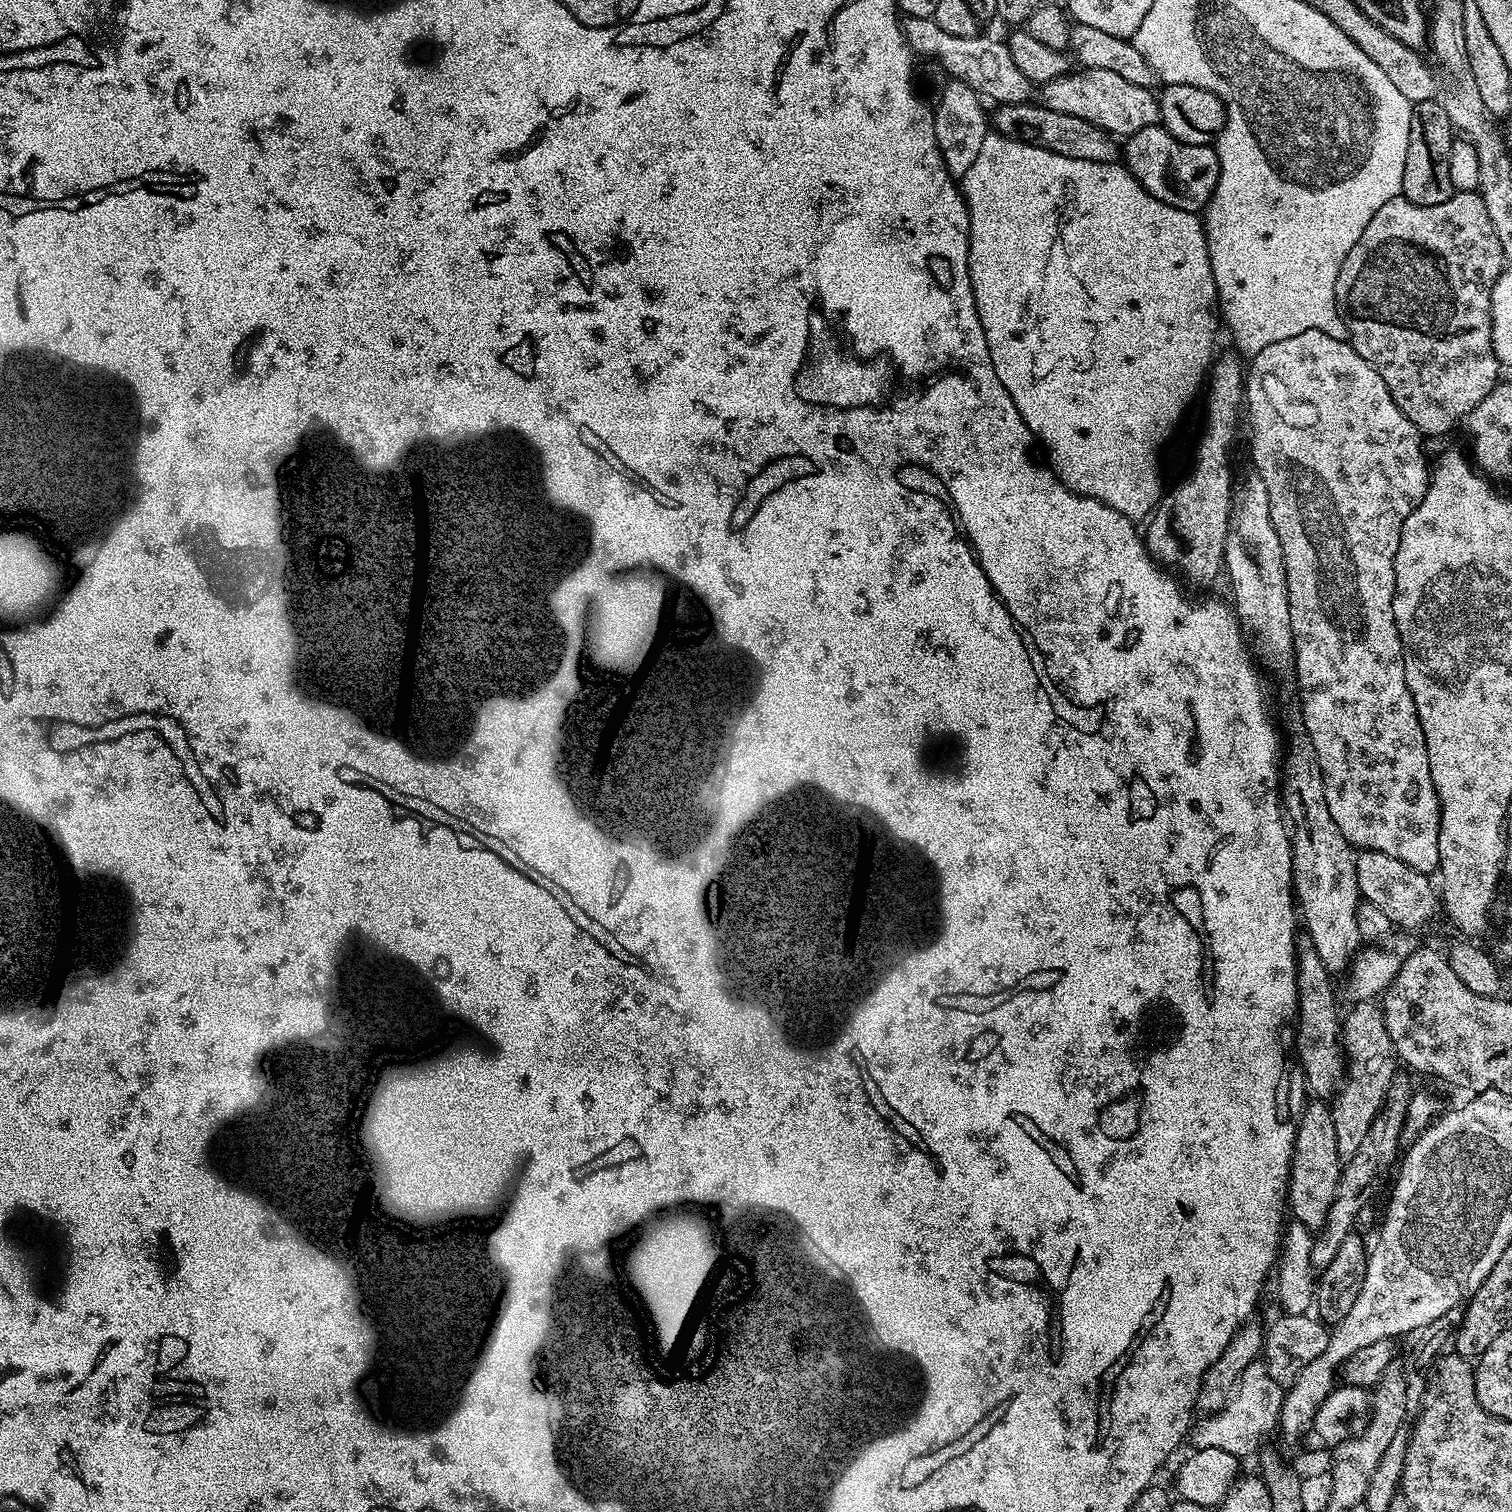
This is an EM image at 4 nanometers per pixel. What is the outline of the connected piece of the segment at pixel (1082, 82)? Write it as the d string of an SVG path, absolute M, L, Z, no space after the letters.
M1072 70L1066 76L1049 81L1039 92L1044 107L1058 110L1058 114L1074 114L1074 118L1086 118L1086 122L1111 132L1117 138L1127 138L1138 130L1146 130L1151 124L1160 124L1157 93L1152 88L1126 82L1126 78L1114 74L1114 70Z

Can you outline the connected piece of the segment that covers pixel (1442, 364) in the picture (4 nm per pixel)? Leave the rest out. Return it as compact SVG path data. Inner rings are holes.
M1475 190L1453 191L1452 196L1446 198L1446 202L1438 202L1438 206L1418 206L1403 194L1396 196L1386 202L1386 206L1382 206L1382 210L1374 214L1374 218L1370 218L1366 230L1362 230L1358 242L1354 242L1350 254L1346 254L1338 270L1336 308L1344 319L1352 349L1362 358L1366 358L1366 362L1370 362L1374 370L1378 370L1378 378L1386 382L1386 390L1390 390L1390 398L1394 398L1398 410L1402 410L1402 414L1406 414L1406 418L1410 418L1410 422L1414 422L1414 426L1425 437L1446 435L1459 420L1461 423L1467 418L1470 410L1474 410L1501 379L1502 365L1492 352L1492 291L1494 282L1505 268L1504 251L1490 222L1490 214L1486 214L1486 202L1479 191Z

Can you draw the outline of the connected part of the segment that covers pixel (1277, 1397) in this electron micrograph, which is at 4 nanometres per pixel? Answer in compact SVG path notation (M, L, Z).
M1257 1362L1247 1367L1228 1397L1230 1398L1216 1414L1204 1419L1198 1428L1191 1429L1190 1438L1192 1434L1196 1448L1225 1450L1228 1454L1244 1458L1250 1452L1255 1453L1261 1445L1260 1440L1272 1428L1274 1430L1277 1427L1284 1390L1270 1376L1265 1363Z

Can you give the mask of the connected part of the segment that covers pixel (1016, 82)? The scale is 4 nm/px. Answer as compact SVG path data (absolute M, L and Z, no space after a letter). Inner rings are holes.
M904 16L900 22L904 31L904 41L917 57L937 60L953 80L960 80L970 86L981 97L989 96L996 104L1023 104L1034 92L1032 81L1014 66L1014 58L1003 39L991 40L988 36L977 34L970 37L955 37L938 26L931 16Z

